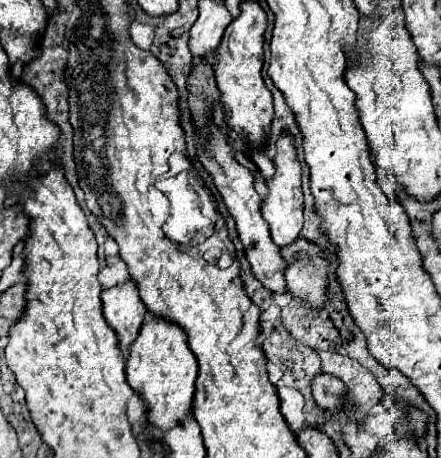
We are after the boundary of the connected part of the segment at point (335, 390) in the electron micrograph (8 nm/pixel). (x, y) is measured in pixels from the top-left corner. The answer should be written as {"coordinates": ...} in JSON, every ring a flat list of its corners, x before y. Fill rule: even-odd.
{"coordinates":[[322,372,312,380,312,396,314,396,316,404,324,410,338,412,344,402,344,398,342,398,344,394,346,394,344,382,332,374]]}

